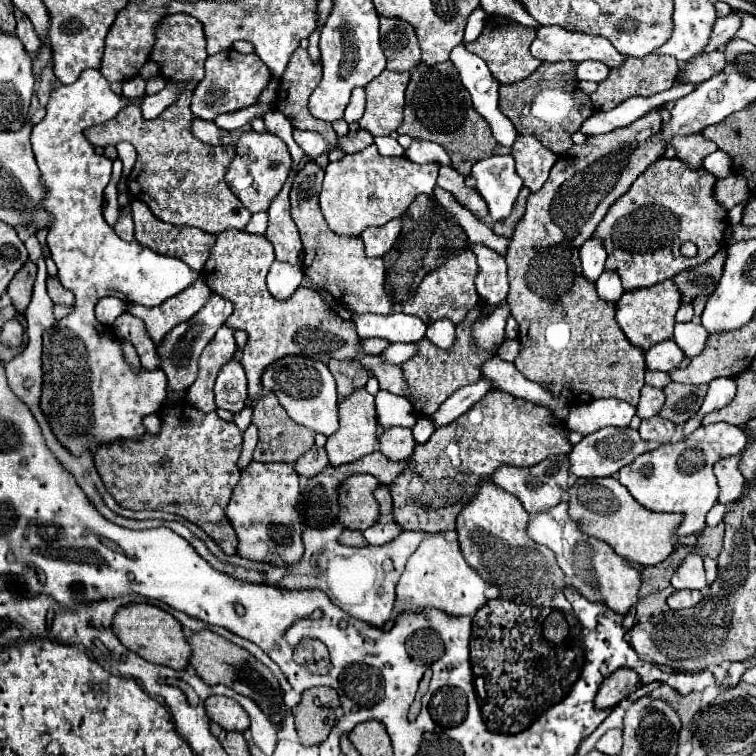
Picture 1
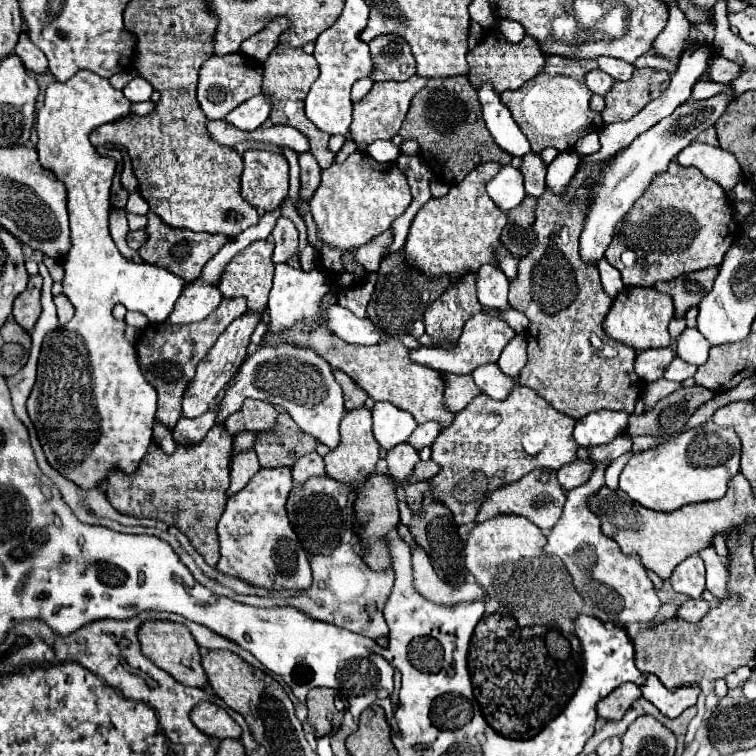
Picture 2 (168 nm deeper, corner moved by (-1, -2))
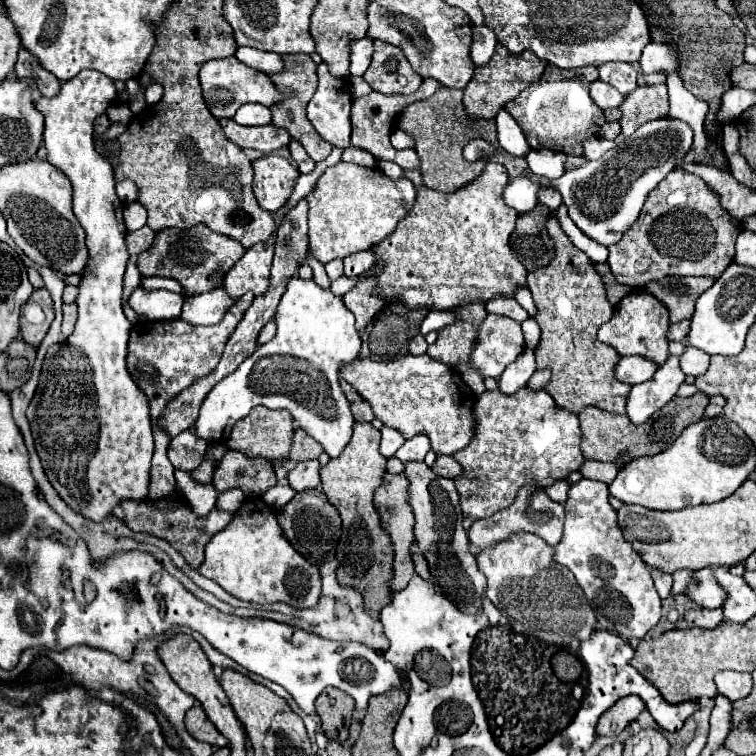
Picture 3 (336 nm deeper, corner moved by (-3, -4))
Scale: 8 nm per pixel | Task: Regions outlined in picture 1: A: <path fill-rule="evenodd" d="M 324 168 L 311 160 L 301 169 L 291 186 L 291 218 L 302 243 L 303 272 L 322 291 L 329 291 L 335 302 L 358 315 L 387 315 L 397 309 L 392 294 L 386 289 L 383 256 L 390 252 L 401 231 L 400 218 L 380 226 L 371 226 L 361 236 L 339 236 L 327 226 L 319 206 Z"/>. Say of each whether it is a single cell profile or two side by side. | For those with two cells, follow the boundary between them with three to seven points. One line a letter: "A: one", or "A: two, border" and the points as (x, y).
A: two, border (360, 236), (364, 252), (368, 256), (380, 256), (382, 258)

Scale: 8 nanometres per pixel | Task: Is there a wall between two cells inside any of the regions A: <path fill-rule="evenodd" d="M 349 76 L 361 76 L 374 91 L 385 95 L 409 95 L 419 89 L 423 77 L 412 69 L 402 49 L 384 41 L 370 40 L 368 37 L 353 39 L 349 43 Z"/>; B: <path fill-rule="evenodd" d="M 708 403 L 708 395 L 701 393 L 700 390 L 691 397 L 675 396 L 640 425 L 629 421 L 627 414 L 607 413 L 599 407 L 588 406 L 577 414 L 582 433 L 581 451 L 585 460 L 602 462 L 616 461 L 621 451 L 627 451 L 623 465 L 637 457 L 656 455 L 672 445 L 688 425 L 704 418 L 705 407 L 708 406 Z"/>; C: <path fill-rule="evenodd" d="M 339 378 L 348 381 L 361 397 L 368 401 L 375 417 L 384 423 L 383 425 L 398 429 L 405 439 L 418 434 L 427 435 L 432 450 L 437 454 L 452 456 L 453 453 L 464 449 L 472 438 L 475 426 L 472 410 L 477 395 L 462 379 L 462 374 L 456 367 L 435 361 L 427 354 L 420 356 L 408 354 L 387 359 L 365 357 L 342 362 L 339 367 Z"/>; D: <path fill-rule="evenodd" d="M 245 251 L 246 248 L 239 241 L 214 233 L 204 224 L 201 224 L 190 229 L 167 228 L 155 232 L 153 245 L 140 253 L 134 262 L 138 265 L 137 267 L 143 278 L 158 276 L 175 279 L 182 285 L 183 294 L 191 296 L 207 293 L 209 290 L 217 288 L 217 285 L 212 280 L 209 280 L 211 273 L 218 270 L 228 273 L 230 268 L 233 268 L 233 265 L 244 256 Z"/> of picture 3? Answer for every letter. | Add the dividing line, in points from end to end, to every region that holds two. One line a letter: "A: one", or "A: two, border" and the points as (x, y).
A: two, border (373, 40), (373, 50), (369, 64), (367, 69), (360, 75)
B: one
C: one
D: one

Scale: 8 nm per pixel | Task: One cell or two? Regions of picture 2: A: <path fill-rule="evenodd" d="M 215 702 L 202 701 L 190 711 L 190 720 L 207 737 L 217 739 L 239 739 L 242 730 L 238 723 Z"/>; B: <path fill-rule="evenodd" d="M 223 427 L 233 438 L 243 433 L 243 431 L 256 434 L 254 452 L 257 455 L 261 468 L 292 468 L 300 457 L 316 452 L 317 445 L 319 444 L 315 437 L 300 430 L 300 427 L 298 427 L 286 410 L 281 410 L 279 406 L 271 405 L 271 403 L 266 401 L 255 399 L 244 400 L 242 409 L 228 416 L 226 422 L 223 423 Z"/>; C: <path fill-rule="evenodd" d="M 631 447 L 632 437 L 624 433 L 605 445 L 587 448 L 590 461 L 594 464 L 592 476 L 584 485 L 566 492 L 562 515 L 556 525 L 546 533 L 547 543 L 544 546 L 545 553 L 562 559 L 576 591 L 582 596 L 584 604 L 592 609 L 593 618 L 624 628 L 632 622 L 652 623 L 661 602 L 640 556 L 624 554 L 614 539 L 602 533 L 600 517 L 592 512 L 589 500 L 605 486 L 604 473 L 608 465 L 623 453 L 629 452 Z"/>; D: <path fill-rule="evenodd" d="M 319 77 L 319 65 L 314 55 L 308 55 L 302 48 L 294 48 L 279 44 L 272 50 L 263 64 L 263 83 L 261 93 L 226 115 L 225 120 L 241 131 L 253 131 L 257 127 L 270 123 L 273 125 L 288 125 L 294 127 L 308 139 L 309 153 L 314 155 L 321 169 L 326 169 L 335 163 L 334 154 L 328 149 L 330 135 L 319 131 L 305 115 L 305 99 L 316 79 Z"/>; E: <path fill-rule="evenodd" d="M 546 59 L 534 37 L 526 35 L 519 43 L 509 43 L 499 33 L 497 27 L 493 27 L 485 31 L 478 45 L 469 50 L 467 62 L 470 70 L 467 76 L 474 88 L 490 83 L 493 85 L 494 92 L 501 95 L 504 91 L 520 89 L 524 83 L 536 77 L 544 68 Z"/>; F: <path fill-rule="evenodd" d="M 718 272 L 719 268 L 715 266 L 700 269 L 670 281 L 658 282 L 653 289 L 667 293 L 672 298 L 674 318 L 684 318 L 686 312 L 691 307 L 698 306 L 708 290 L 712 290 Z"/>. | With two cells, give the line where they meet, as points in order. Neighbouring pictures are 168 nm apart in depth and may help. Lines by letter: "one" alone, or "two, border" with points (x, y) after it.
A: one
B: two, border (281, 410), (275, 426), (271, 430), (256, 434)
C: one
D: two, border (261, 93), (267, 97), (270, 104), (268, 122)
E: one
F: one

